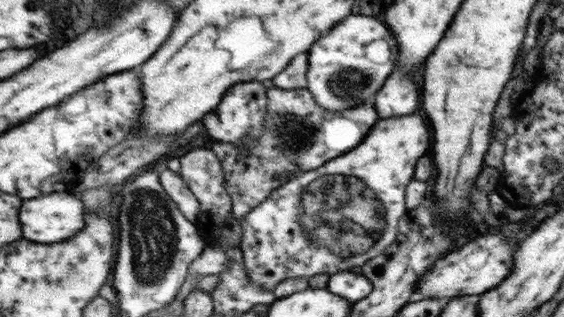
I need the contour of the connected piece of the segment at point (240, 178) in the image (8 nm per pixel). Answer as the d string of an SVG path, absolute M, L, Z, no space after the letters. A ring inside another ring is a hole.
M275 86L268 89L269 116L266 121L266 132L260 141L251 143L251 147L242 148L237 144L215 141L212 148L223 162L226 173L227 189L234 199L234 215L239 218L247 217L255 208L265 203L273 191L295 176L317 169L329 160L339 157L355 149L368 134L368 131L380 120L373 101L366 101L345 111L329 112L316 101L311 90L305 88L284 90Z

